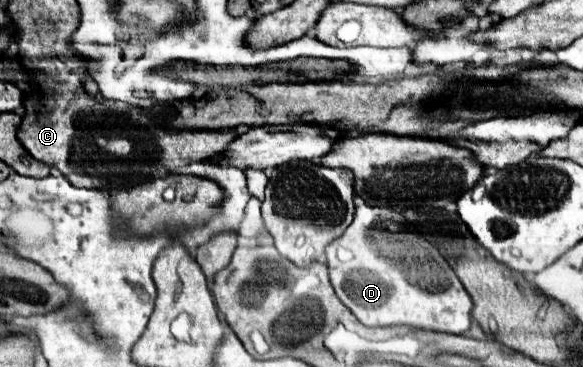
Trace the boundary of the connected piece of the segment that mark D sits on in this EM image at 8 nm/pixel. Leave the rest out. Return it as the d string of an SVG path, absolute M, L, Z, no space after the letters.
M357 206L355 220L345 230L343 236L333 240L327 246L327 266L331 284L339 296L339 300L363 322L365 326L409 326L431 332L447 332L447 334L463 334L471 326L471 310L473 302L461 280L449 266L447 272L441 274L441 284L433 284L431 288L421 286L395 286L397 280L405 278L403 270L389 256L379 254L373 246L371 230L375 226L373 206Z

